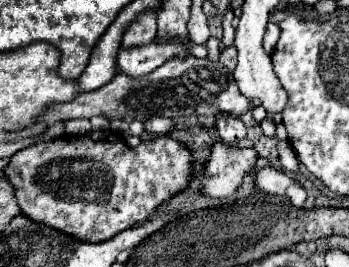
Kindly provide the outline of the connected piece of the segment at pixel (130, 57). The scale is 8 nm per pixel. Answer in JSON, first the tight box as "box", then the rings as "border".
{"box":[118,38,188,78],"border":[[[188,38],[180,40],[180,44],[148,44],[148,48],[132,48],[132,52],[118,52],[118,72],[130,76],[130,78],[140,78],[152,72],[156,66],[164,64],[164,60],[172,56],[188,56],[186,50]]]}

